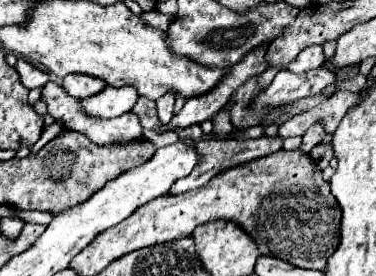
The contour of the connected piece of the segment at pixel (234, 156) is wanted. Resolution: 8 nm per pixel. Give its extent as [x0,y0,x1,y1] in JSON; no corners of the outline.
[170,137,282,195]

